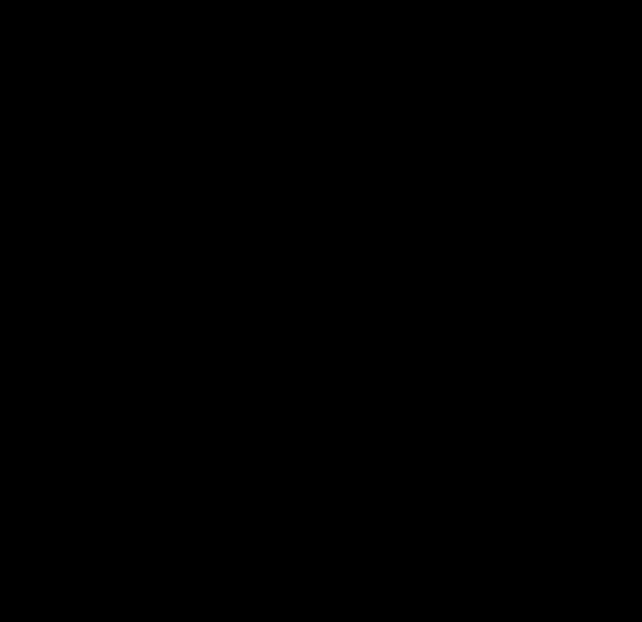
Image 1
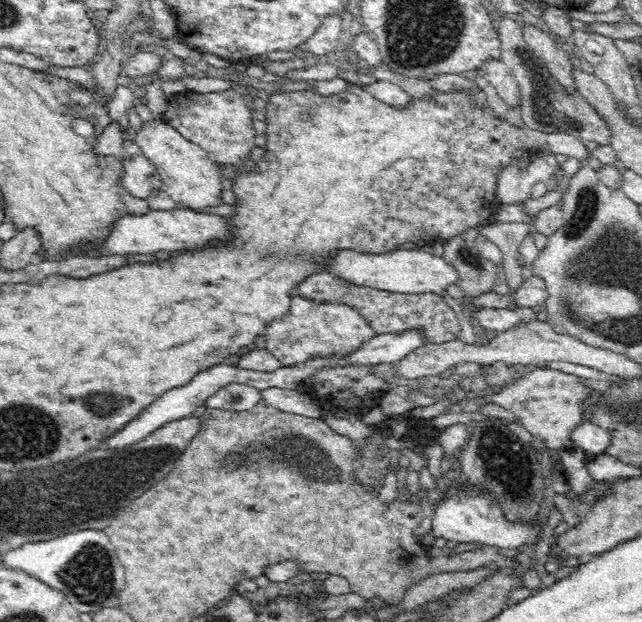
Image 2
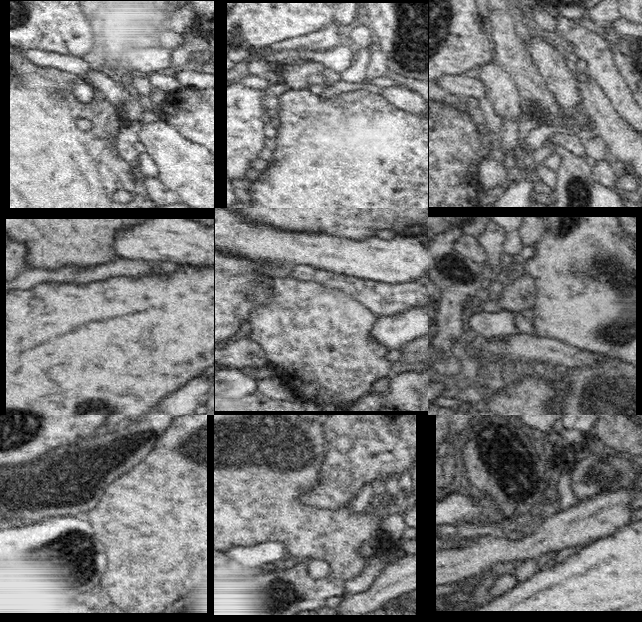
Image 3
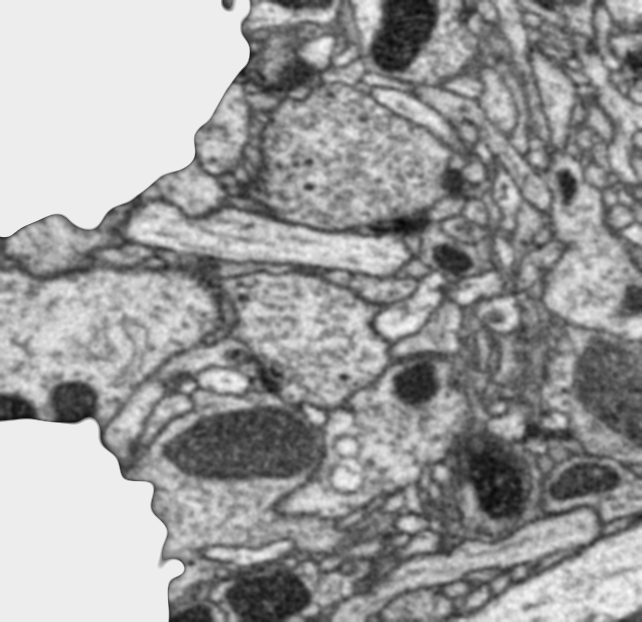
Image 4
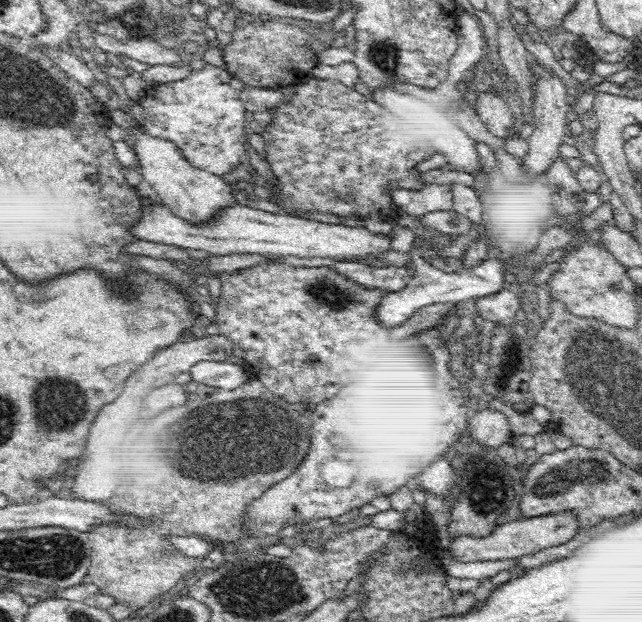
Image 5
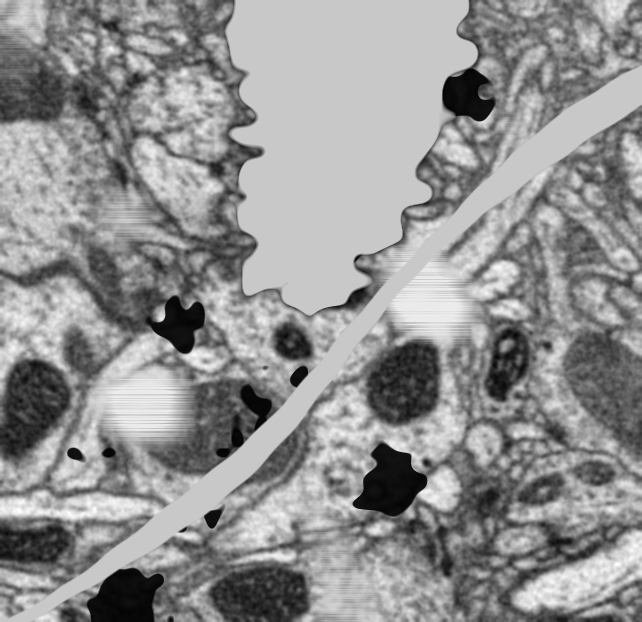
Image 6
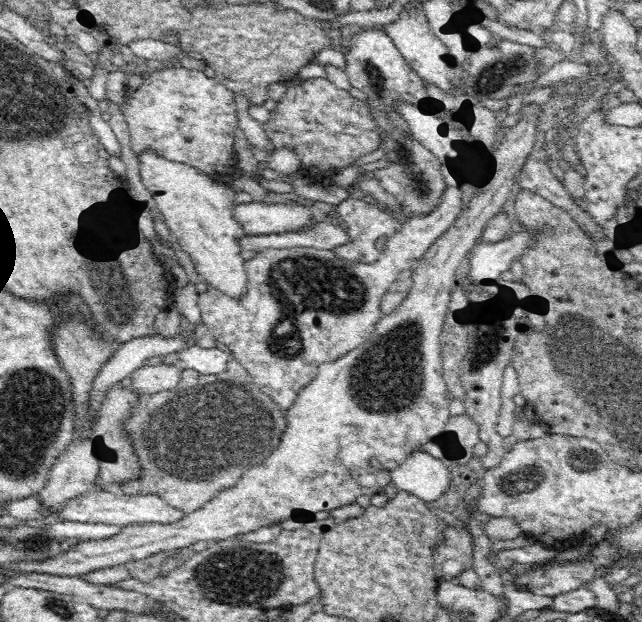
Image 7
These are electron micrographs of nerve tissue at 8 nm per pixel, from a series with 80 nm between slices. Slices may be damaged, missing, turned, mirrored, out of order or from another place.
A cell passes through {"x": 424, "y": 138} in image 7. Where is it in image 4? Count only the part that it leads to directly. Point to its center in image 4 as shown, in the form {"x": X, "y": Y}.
{"x": 409, "y": 107}

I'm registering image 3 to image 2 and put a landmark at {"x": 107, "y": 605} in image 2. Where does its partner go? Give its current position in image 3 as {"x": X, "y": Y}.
{"x": 99, "y": 596}

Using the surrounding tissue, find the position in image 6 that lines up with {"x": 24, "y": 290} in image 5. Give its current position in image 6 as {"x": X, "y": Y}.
{"x": 14, "y": 278}

